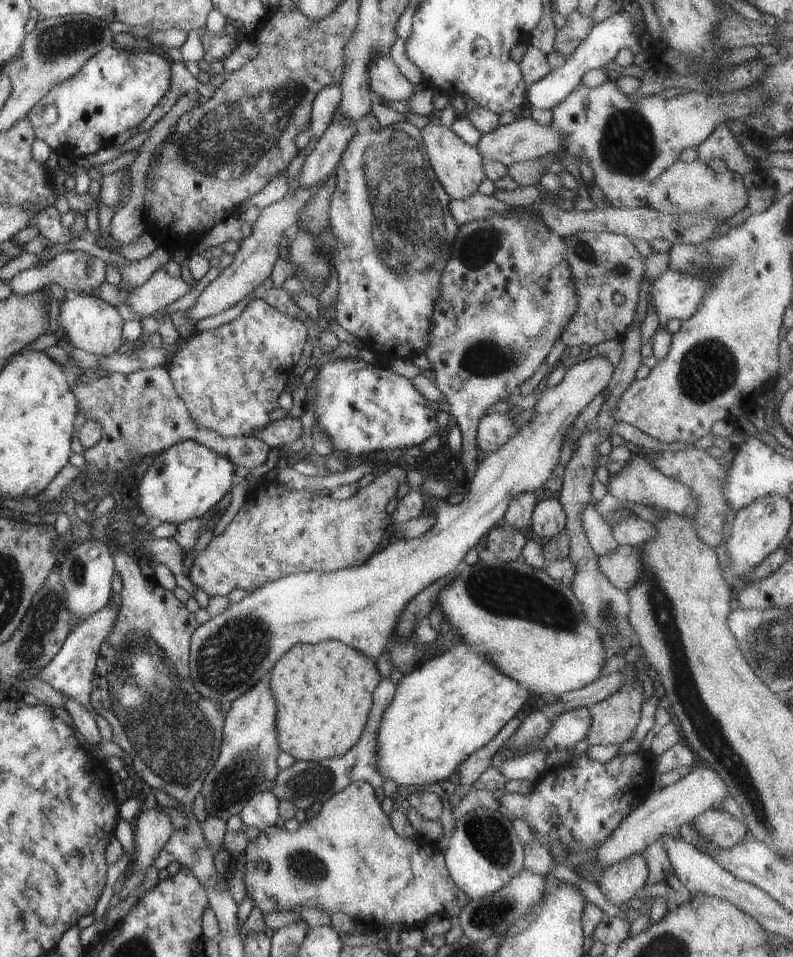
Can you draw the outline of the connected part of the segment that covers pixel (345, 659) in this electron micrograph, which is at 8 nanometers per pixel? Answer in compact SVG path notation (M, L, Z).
M334 639L316 645L296 644L278 660L270 674L270 690L276 698L275 730L280 751L292 755L296 761L314 762L340 757L356 744L372 708L372 692L382 680L370 658Z

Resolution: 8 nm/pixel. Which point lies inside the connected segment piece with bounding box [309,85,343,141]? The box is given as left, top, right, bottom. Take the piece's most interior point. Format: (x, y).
(325, 105)

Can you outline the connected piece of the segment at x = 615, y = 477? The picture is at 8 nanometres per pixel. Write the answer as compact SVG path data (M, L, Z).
M632 456L626 467L619 474L611 474L606 484L608 495L622 500L643 503L649 507L665 509L680 515L692 517L697 514L697 503L693 500L691 491L680 482L665 476L642 456Z

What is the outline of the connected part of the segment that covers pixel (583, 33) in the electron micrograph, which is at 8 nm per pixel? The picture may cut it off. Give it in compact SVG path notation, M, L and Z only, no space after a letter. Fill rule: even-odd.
M572 12L566 16L567 22L561 31L557 32L555 50L567 58L591 32L596 24L590 17L582 16L580 12Z

